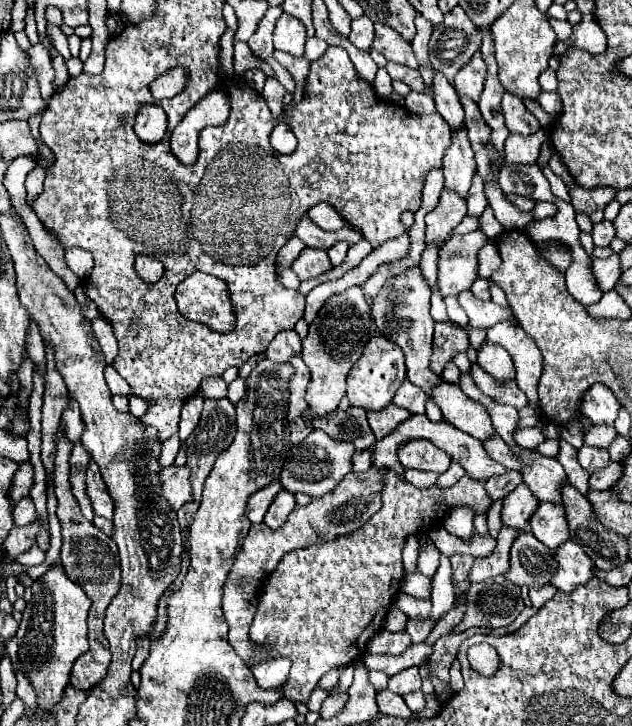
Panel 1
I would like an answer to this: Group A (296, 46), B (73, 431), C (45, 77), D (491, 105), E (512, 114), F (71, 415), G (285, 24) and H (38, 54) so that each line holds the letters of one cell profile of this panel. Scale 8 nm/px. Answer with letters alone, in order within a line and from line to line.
A G
B F
C H
D
E

